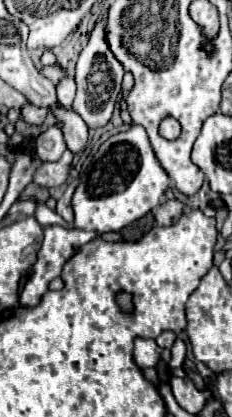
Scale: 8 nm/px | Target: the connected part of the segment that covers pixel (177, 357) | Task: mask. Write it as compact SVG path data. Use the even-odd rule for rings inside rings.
M177 338L177 342L175 342L173 348L171 348L171 362L169 362L169 368L171 368L171 370L173 370L173 368L179 368L179 366L183 364L185 352L187 352L187 348L185 348L183 340Z

